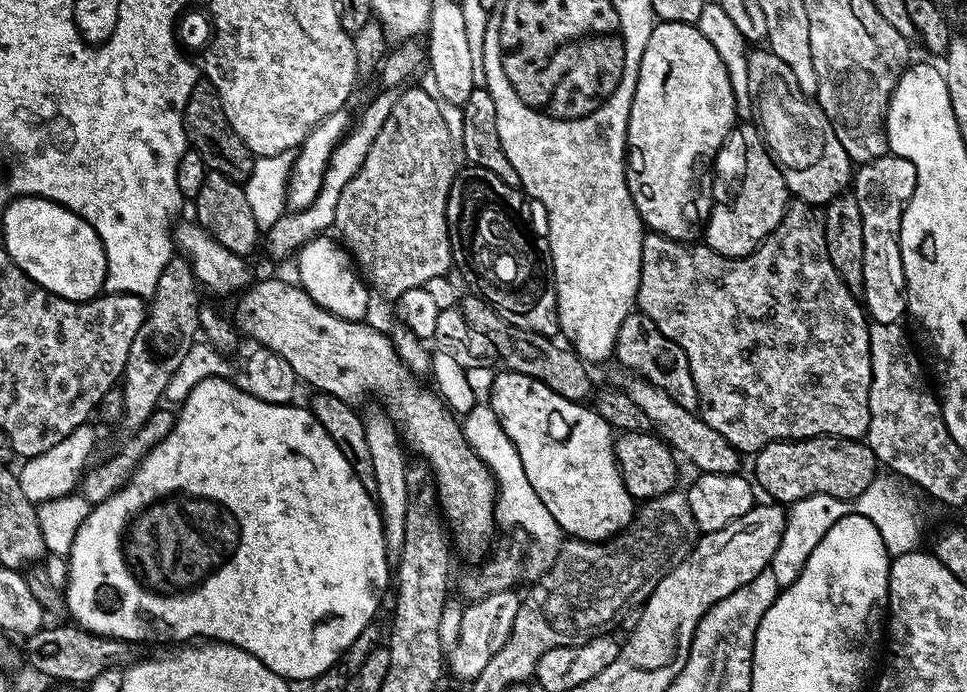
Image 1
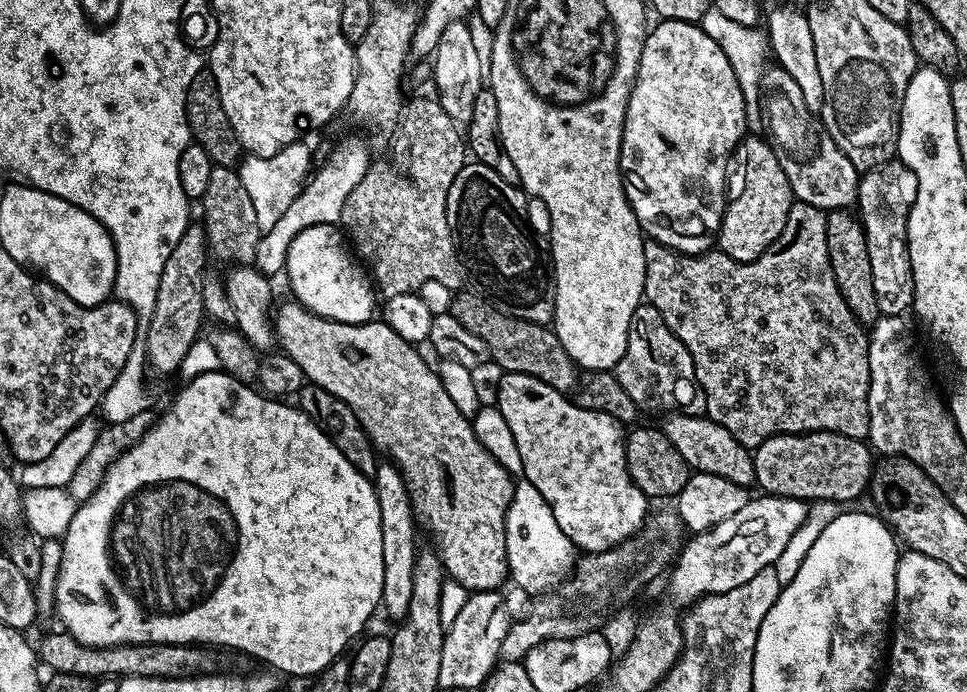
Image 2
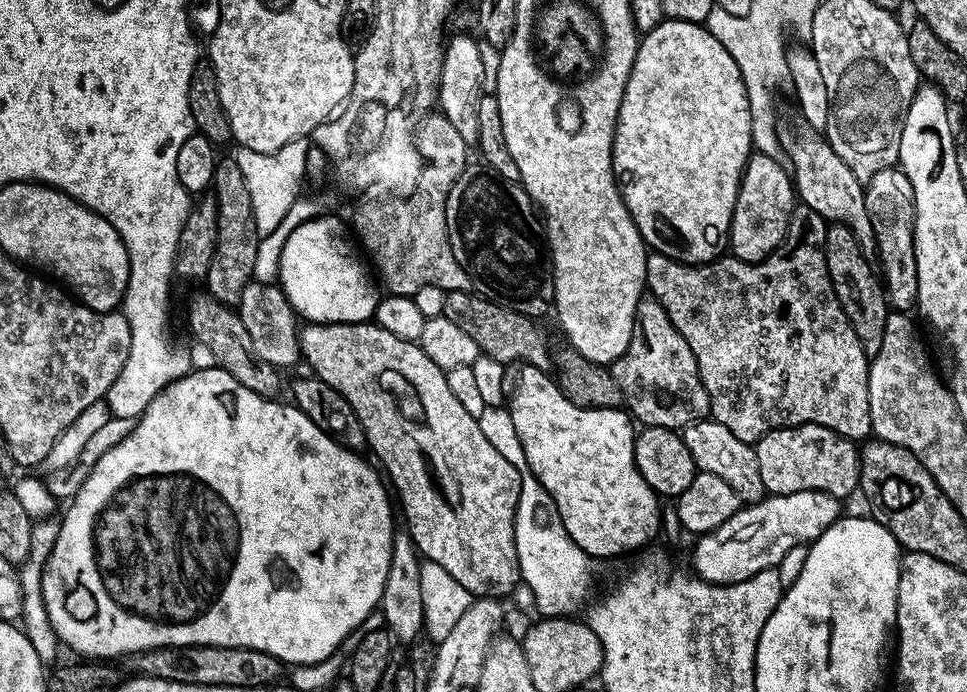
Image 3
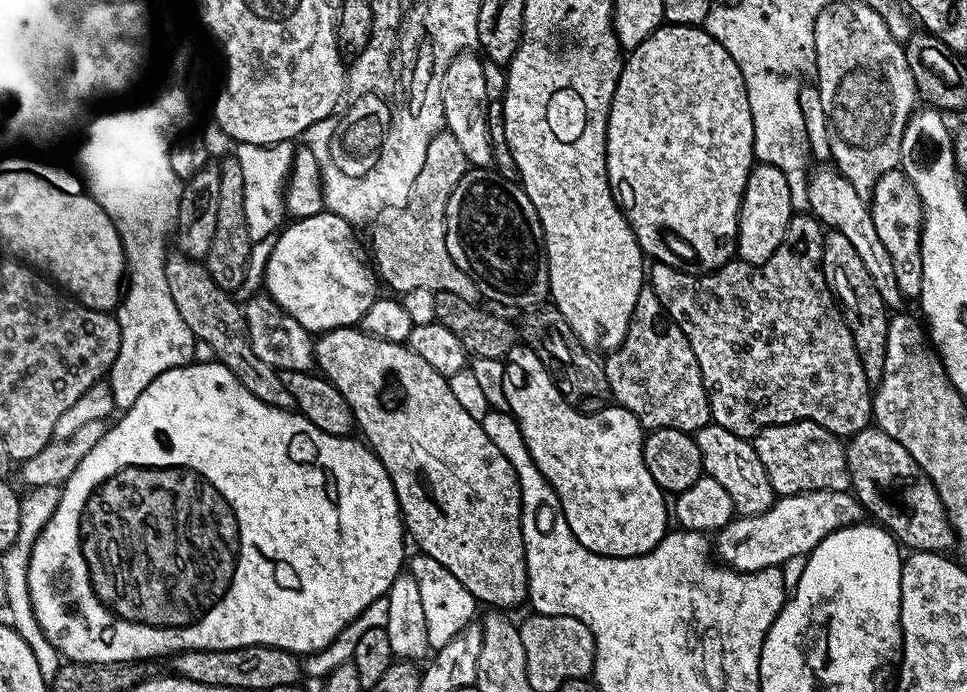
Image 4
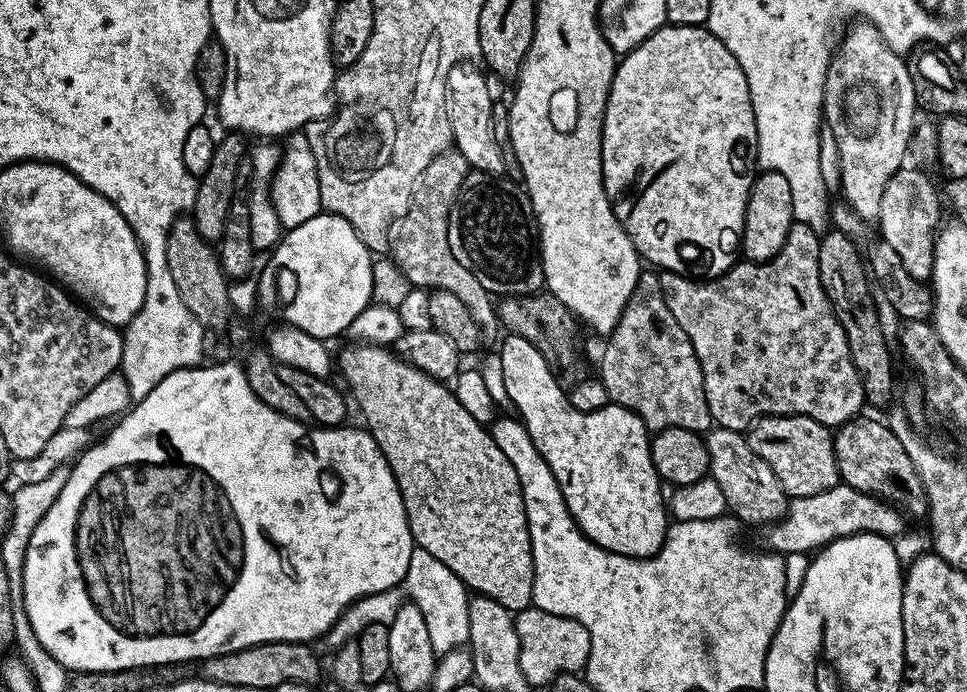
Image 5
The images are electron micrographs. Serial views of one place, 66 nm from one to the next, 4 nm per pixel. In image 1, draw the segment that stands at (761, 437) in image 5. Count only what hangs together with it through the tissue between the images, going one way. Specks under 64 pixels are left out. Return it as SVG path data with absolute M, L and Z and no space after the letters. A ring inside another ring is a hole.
M811 436L808 440L776 440L755 453L754 460L756 460L754 480L759 491L761 493L764 491L768 495L765 497L784 506L791 506L797 500L814 494L826 494L834 498L855 501L856 496L862 495L863 492L867 493L871 489L872 481L878 475L877 458L868 449L867 443L848 440L844 436Z

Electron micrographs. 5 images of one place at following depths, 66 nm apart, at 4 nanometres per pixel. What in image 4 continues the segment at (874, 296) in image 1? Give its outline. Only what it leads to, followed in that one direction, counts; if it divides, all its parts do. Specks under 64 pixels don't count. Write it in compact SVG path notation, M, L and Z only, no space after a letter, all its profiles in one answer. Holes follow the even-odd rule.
M897 167L878 178L870 193L870 207L874 230L878 230L878 238L882 238L882 246L886 246L886 252L890 254L901 297L919 297L922 290L920 231L924 225L924 203L918 198L918 190L914 190L910 178Z

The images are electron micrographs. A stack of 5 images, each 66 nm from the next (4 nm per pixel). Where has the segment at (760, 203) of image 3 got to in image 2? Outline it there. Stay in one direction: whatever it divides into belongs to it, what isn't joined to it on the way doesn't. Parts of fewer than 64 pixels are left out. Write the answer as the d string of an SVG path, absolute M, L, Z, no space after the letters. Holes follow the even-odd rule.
M749 135L747 139L743 141L742 152L744 148L744 189L737 194L736 197L729 199L727 201L726 207L724 209L724 216L720 219L720 230L718 233L718 248L719 251L725 252L730 258L735 260L741 260L742 262L750 262L751 260L758 259L759 256L763 254L768 247L778 238L778 234L782 234L782 226L786 226L786 218L790 214L790 206L794 203L794 197L792 194L792 187L790 182L786 178L786 170L782 170L782 166L778 162L776 157L776 149L772 147L771 143L767 139L759 140L758 137Z

